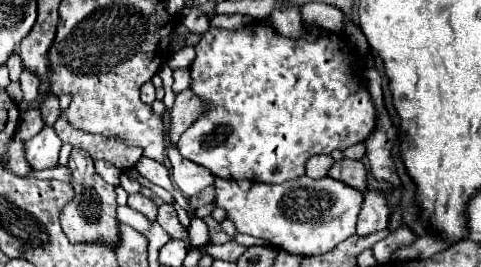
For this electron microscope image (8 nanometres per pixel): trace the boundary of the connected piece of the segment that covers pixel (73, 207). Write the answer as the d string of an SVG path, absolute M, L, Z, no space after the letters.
M73 149L69 157L69 169L73 171L73 189L75 199L61 211L61 227L63 233L71 243L83 243L83 241L99 241L103 239L109 245L117 245L117 217L115 217L115 191L111 185L107 185L93 169L93 159L89 153L81 149Z

